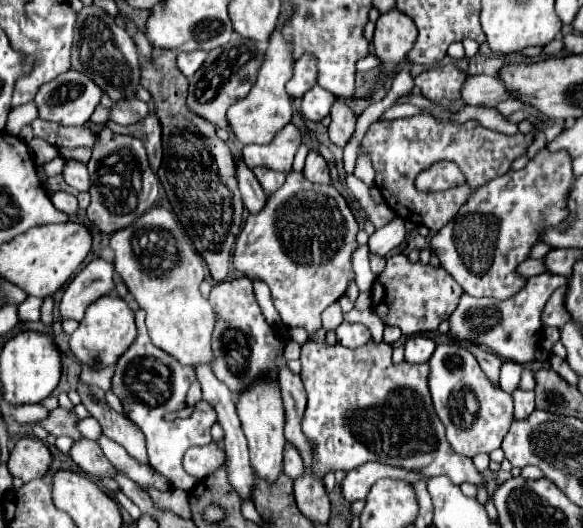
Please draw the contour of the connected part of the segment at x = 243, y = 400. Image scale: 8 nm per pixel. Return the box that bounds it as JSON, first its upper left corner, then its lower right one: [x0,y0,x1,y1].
[237,381,285,483]

